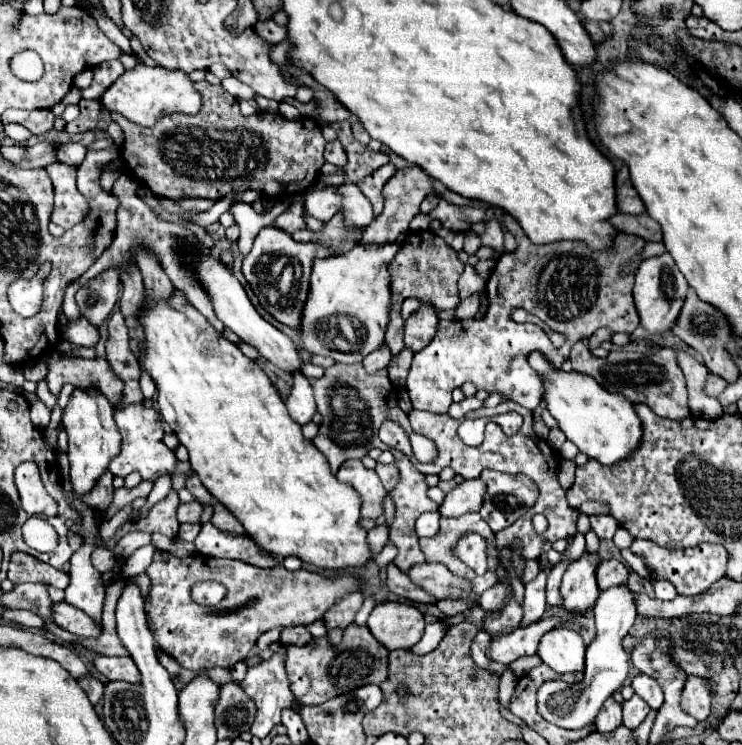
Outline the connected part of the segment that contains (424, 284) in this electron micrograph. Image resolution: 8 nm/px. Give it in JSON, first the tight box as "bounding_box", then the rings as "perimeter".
{"bounding_box":[386,231,464,353],"perimeter":[[[410,231],[400,247],[400,251],[396,253],[394,261],[388,265],[388,273],[390,273],[390,323],[386,329],[386,343],[390,347],[392,353],[400,353],[404,347],[404,319],[400,317],[400,307],[402,301],[406,297],[416,297],[420,301],[428,301],[432,303],[438,311],[446,311],[446,309],[454,309],[460,303],[458,297],[458,277],[464,271],[464,263],[458,259],[458,253],[446,245],[438,235],[430,233],[430,231]]]}

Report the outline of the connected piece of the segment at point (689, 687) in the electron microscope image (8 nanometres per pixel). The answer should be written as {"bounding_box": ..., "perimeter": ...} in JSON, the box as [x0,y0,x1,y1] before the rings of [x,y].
{"bounding_box":[680,675,710,721],"perimeter":[[[688,675],[684,689],[682,689],[680,707],[682,707],[684,713],[696,717],[698,721],[704,721],[710,715],[710,685],[708,685],[708,679]]]}

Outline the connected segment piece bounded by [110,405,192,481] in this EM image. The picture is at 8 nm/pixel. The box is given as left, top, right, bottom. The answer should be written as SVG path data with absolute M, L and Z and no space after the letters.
M130 405L122 411L116 411L116 423L122 435L122 449L116 457L110 461L110 471L118 477L126 477L132 471L138 471L142 479L150 481L158 473L168 473L168 475L178 475L178 477L188 477L192 473L190 463L182 463L176 459L174 451L168 449L162 441L164 429L162 429L162 419L156 409L146 409L144 405Z

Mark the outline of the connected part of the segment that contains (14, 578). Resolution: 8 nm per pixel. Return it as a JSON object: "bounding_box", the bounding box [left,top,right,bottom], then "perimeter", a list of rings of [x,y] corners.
{"bounding_box":[8,553,70,589],"perimeter":[[[12,553],[8,579],[14,585],[16,583],[30,583],[30,581],[32,583],[46,581],[48,585],[52,585],[56,589],[66,589],[68,581],[70,581],[64,571],[58,571],[58,569],[34,559],[32,555],[26,555],[26,553]]]}

